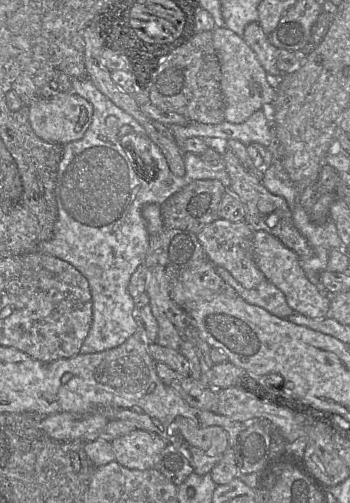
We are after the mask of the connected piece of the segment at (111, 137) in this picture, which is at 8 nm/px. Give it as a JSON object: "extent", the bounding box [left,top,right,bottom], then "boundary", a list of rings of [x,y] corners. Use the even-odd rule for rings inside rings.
{"extent":[37,77,230,354],"boundary":[[[88,77],[74,80],[72,91],[93,105],[93,117],[81,139],[64,145],[55,186],[57,220],[51,238],[40,243],[37,251],[69,262],[87,279],[92,295],[93,316],[89,333],[79,353],[91,354],[120,346],[137,330],[136,315],[139,316],[139,310],[136,308],[134,298],[128,293],[128,283],[136,268],[144,264],[149,246],[150,235],[142,216],[143,207],[152,203],[161,205],[170,196],[197,179],[217,179],[228,189],[230,177],[226,177],[226,172],[220,167],[210,167],[199,155],[190,152],[183,153],[185,175],[183,177],[174,175],[163,152],[149,138],[138,121],[105,96]],[[110,115],[118,118],[117,126],[114,128],[106,125],[106,118]],[[128,144],[136,152],[136,165],[126,148]],[[154,169],[157,169],[155,175],[147,175]]]}

